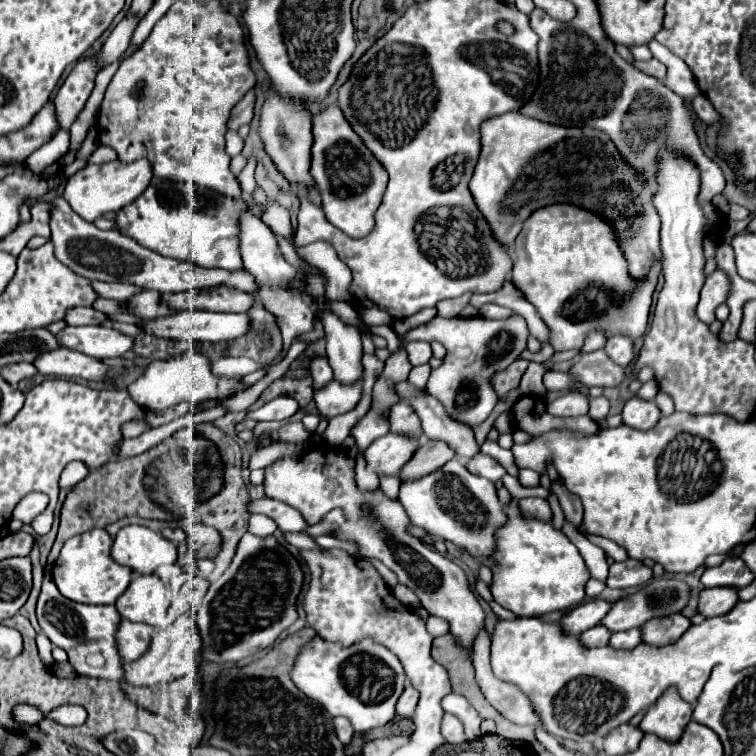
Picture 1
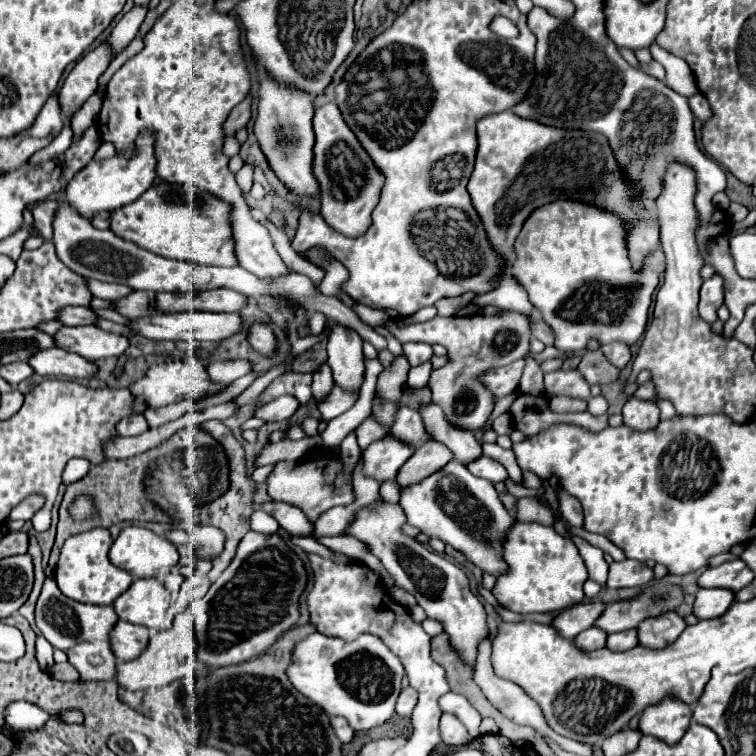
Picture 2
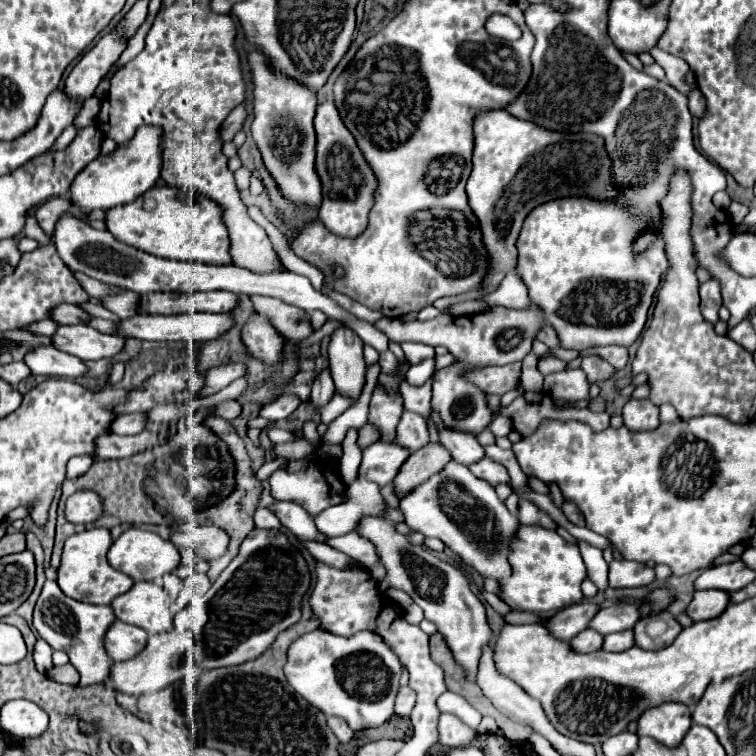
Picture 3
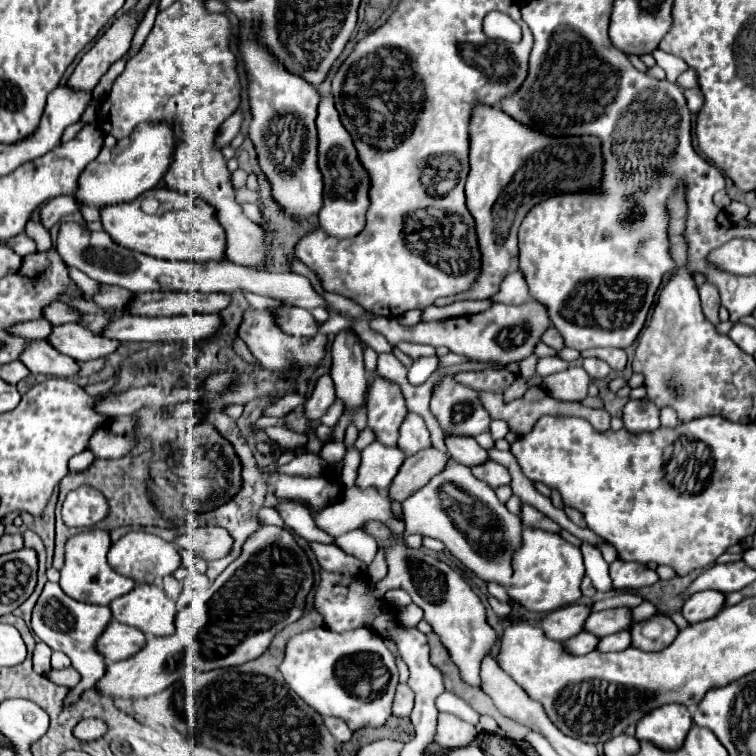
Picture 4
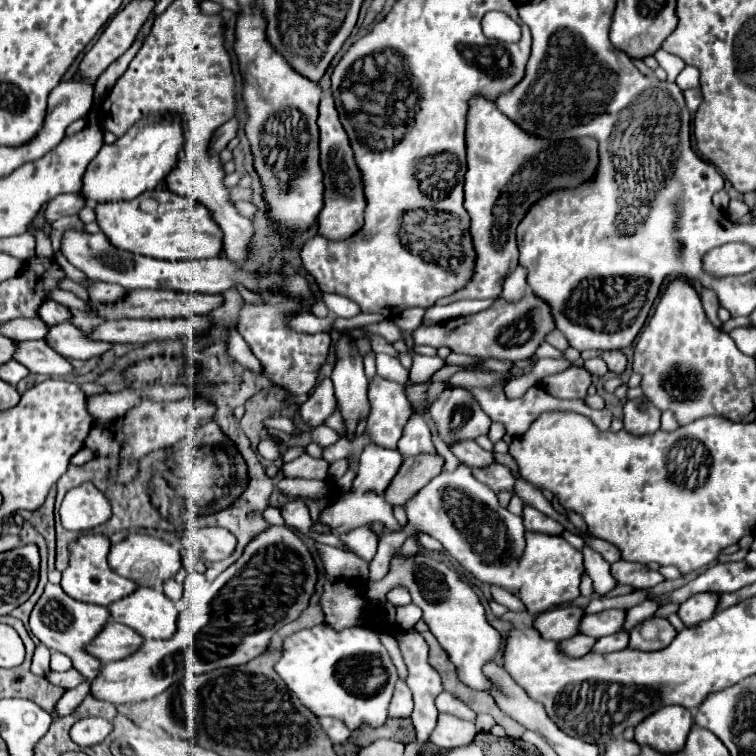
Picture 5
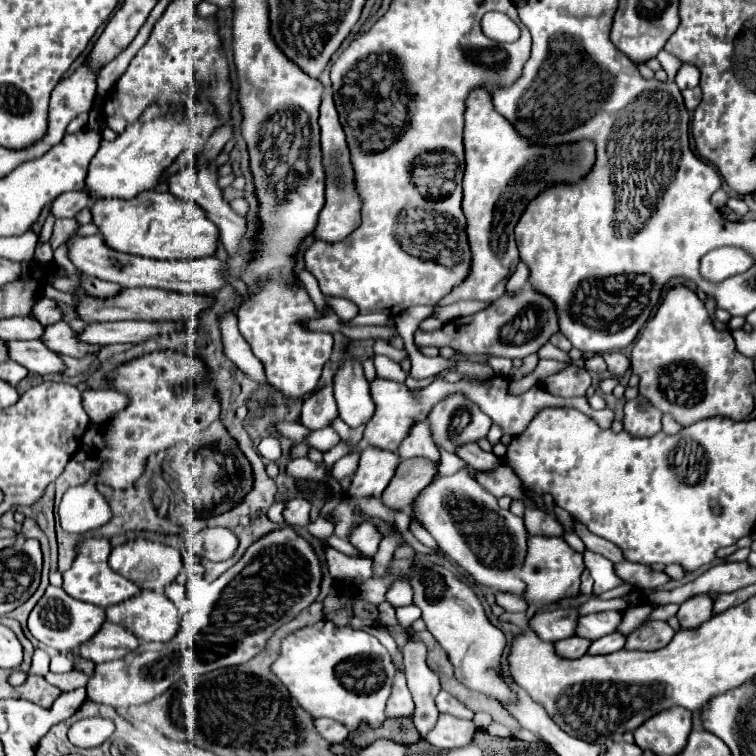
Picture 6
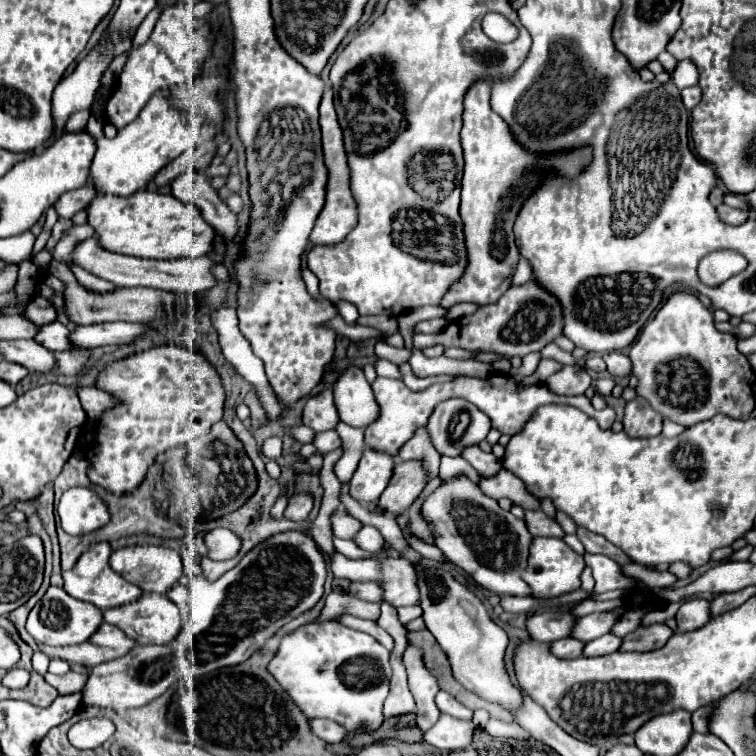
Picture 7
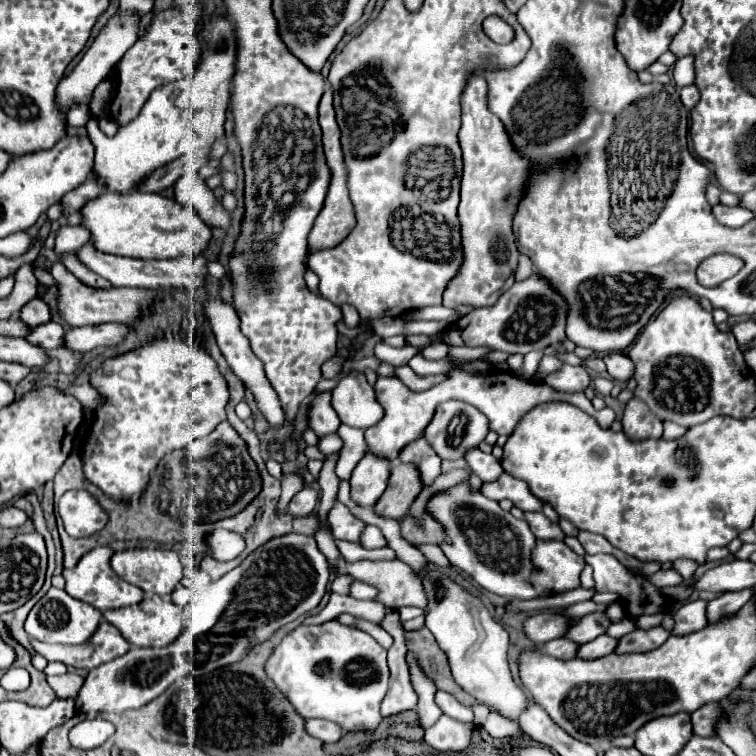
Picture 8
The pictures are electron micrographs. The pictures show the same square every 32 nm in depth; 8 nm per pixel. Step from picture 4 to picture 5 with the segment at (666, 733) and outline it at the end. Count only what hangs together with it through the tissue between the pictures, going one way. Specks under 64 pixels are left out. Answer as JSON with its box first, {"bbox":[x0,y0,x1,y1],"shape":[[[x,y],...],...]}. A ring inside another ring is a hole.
{"bbox":[634,706,692,754],"shape":[[[664,706],[636,726],[634,740],[664,754],[674,754],[686,744],[692,728],[692,712],[684,706]]]}

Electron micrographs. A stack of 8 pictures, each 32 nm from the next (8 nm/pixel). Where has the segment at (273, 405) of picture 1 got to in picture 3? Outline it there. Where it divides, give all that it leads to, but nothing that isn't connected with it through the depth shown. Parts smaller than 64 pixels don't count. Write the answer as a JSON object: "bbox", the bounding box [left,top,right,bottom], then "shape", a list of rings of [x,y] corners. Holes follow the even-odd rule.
{"bbox":[258,394,300,422],"shape":[[[284,394],[284,396],[280,396],[280,398],[276,398],[276,400],[268,402],[268,404],[264,404],[264,406],[260,408],[258,416],[276,422],[276,420],[284,420],[284,418],[288,418],[298,406],[300,406],[298,396]]]}

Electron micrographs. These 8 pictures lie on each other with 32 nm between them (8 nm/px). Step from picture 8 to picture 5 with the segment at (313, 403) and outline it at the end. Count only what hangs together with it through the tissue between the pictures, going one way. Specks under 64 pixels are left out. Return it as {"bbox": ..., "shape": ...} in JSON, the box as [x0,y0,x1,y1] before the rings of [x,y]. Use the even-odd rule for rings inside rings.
{"bbox":[300,378,336,428],"shape":[[[324,378],[314,392],[310,394],[310,398],[300,406],[300,414],[304,418],[306,424],[310,424],[312,428],[324,424],[324,420],[334,412],[336,408],[336,398],[334,398],[334,388],[332,388],[332,380]]]}

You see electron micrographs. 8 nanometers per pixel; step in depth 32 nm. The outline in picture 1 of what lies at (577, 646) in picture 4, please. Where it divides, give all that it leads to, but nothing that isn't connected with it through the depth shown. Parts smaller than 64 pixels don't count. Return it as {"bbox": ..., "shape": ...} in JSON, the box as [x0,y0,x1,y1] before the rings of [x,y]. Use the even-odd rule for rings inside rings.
{"bbox":[580,626,612,648],"shape":[[[596,626],[596,628],[590,628],[588,632],[582,632],[580,634],[580,642],[582,644],[588,644],[588,648],[596,648],[596,646],[608,646],[608,640],[610,640],[612,632],[604,626]]]}

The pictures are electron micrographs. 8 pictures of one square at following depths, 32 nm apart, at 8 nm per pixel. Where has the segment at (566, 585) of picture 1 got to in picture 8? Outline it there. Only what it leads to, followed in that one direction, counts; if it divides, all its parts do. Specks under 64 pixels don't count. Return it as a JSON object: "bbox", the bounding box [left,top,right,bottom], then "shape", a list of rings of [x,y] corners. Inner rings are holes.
{"bbox":[528,540,584,594],"shape":[[[536,540],[532,550],[532,574],[528,580],[534,588],[562,594],[580,586],[584,560],[560,540]]]}

